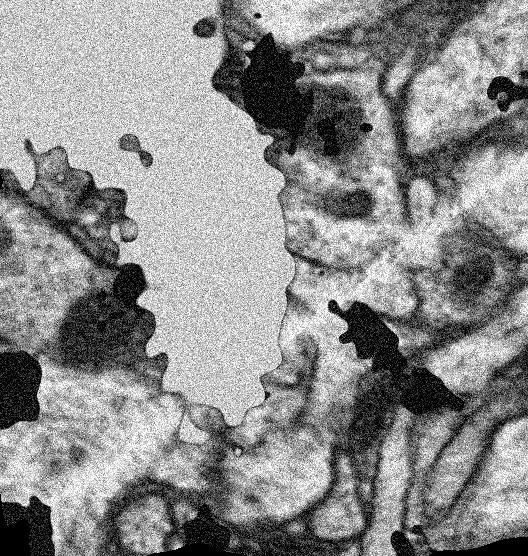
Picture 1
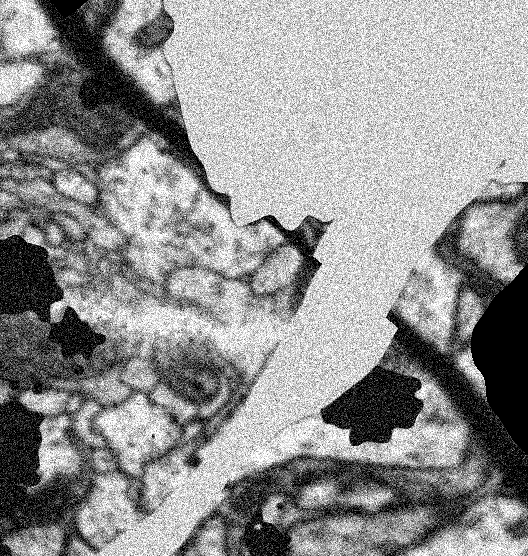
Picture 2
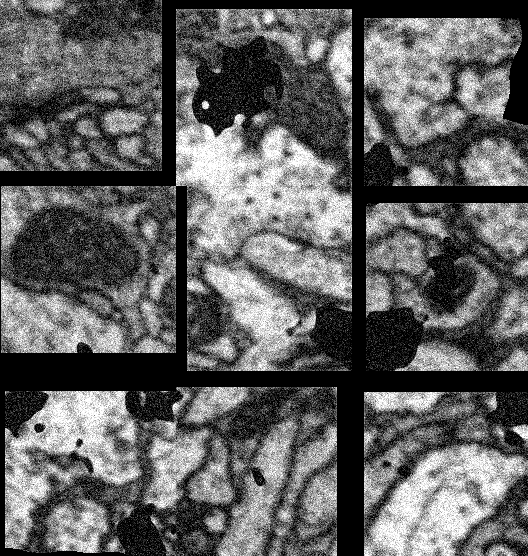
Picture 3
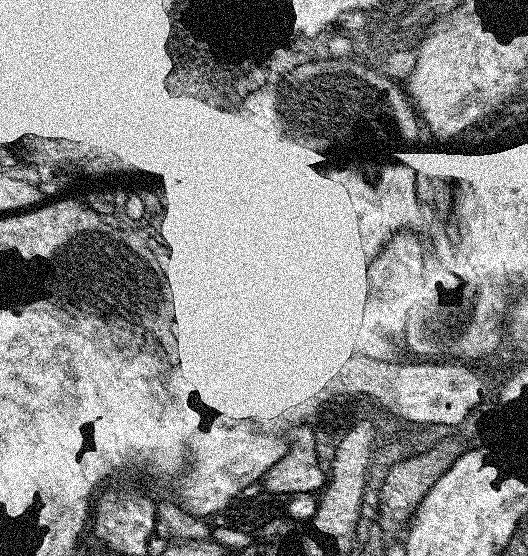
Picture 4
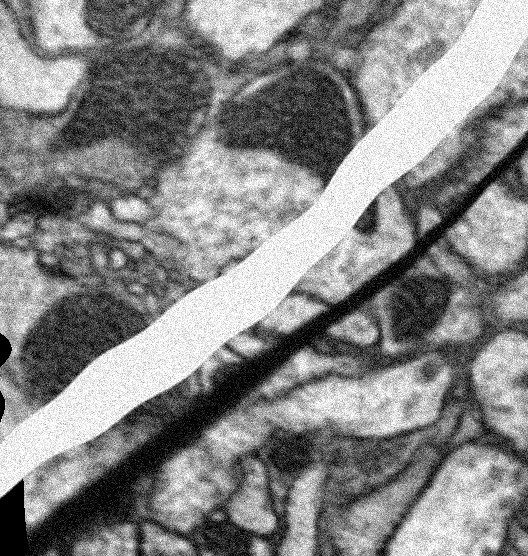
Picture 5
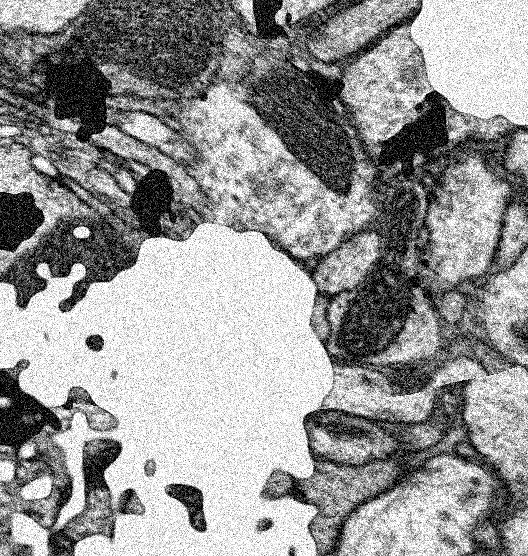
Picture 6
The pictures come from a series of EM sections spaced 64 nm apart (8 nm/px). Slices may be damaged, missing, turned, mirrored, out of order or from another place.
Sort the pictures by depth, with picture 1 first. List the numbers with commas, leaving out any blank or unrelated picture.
1, 3, 4, 5, 2, 6

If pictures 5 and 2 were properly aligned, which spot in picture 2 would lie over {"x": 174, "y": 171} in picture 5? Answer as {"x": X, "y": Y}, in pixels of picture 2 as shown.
{"x": 114, "y": 160}

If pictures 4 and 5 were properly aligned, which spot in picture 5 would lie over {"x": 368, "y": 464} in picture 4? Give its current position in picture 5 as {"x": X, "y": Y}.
{"x": 324, "y": 507}

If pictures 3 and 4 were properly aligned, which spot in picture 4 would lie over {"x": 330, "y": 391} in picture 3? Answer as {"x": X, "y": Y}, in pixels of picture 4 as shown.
{"x": 399, "y": 406}

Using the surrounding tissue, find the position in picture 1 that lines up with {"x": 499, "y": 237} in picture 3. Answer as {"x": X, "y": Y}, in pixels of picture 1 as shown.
{"x": 510, "y": 236}

